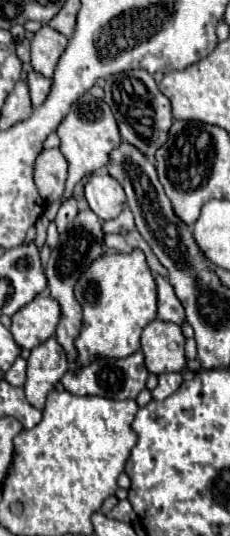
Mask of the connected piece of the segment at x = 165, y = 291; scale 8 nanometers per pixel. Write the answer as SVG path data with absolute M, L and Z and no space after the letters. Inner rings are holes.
M155 275L155 283L157 283L157 291L159 291L157 317L161 321L167 321L167 315L183 315L183 305L177 299L177 295L173 293L173 287L169 285L169 281L161 275Z

